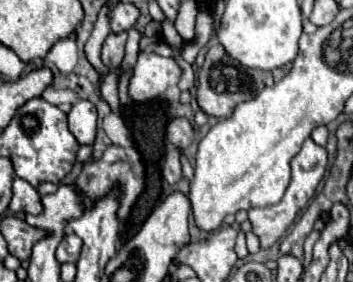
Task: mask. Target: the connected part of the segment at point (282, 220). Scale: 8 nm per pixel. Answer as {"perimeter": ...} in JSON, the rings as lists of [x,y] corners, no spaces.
{"perimeter":[[[308,138],[300,152],[292,158],[290,166],[292,166],[292,180],[290,186],[286,188],[286,194],[282,196],[282,200],[278,204],[272,206],[264,206],[264,208],[250,208],[250,222],[252,222],[252,232],[260,238],[260,246],[262,248],[270,248],[272,244],[276,244],[284,232],[288,230],[288,226],[294,222],[296,214],[308,204],[308,200],[314,196],[314,190],[318,188],[324,172],[326,172],[326,164],[328,164],[328,154],[322,146],[316,146],[316,142],[312,142],[312,138]]]}

